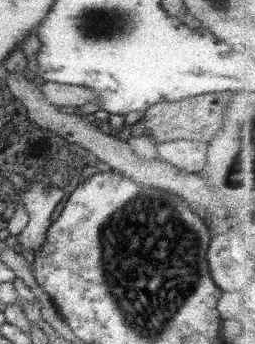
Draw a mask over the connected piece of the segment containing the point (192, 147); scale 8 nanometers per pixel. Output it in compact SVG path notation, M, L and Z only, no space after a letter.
M192 140L166 141L156 144L158 161L176 166L178 170L199 174L206 165L207 146Z

